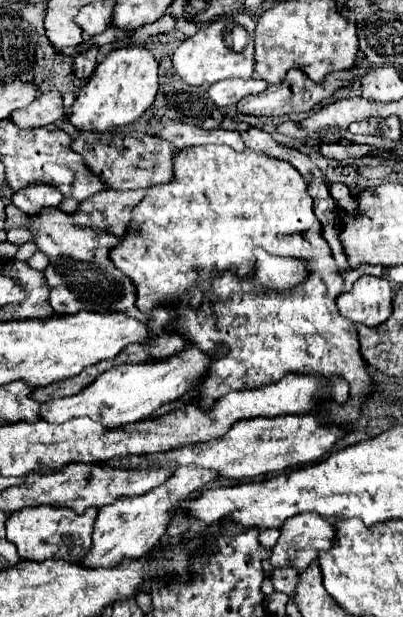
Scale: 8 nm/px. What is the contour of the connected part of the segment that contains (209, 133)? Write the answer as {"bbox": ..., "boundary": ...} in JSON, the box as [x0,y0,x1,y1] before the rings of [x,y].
{"bbox":[159,124,243,150],"boundary":[[[167,124],[159,136],[169,140],[177,150],[183,150],[189,146],[203,146],[203,144],[225,144],[225,146],[231,146],[233,150],[243,150],[243,140],[239,132],[231,132],[223,128],[205,130],[189,124]]]}

